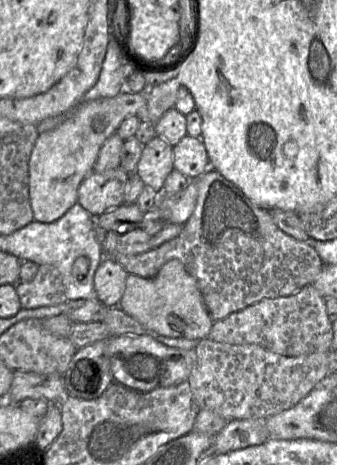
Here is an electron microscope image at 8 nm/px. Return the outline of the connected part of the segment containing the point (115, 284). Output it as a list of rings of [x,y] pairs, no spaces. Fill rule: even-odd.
[[[104,257],[94,275],[97,299],[107,307],[118,306],[125,291],[128,272],[111,257]]]

